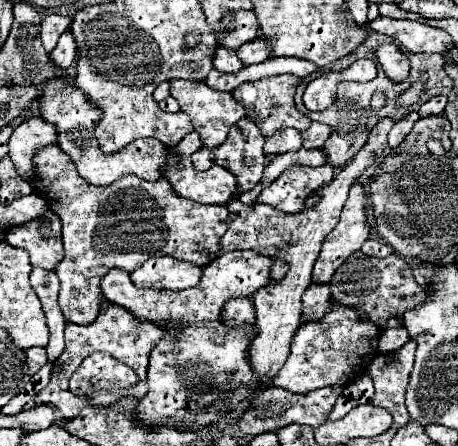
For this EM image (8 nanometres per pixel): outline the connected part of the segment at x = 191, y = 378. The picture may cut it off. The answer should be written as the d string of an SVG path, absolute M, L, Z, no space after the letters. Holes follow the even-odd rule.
M252 250L228 252L204 268L198 286L178 294L136 288L130 274L124 274L122 270L110 270L102 278L102 294L108 302L126 308L136 320L152 322L164 330L162 340L150 352L150 390L134 410L134 418L140 426L176 426L180 430L210 426L220 422L226 410L238 406L258 388L272 386L270 378L258 380L250 366L250 344L258 334L258 326L226 328L222 324L222 308L228 300L252 298L262 286L272 282L272 264L272 258ZM224 394L228 398L224 400L222 410L206 410L206 406L212 406L214 400L218 402Z

